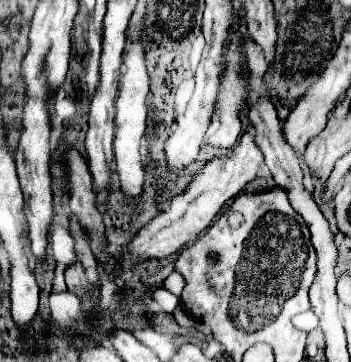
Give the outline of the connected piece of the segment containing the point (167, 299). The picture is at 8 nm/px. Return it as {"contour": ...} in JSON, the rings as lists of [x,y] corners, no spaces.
{"contour":[[[155,287],[155,291],[151,291],[151,299],[159,305],[161,311],[165,313],[173,313],[175,307],[179,305],[179,297],[175,297],[173,293],[169,293],[167,289],[163,287]]]}

